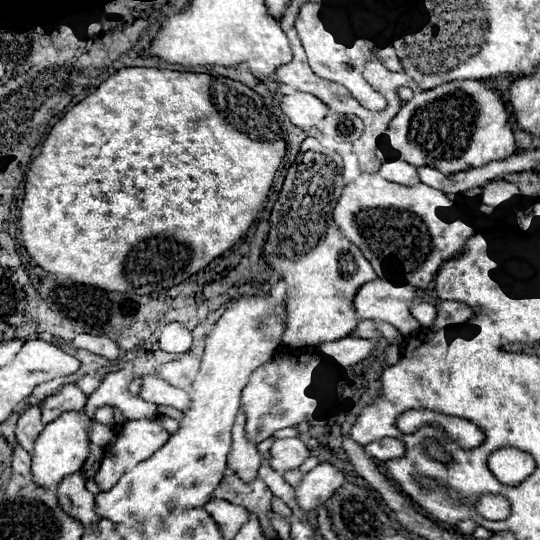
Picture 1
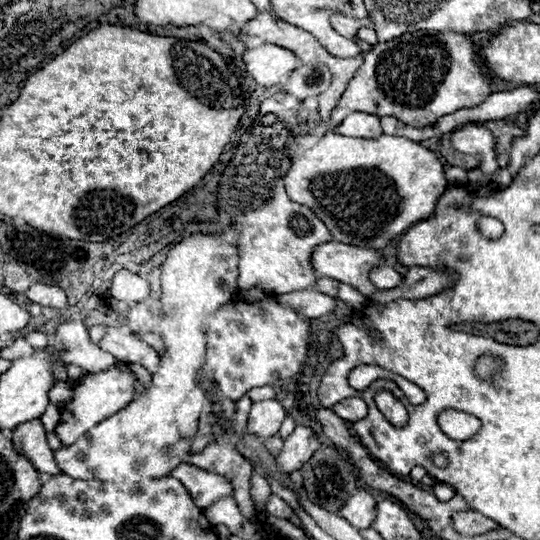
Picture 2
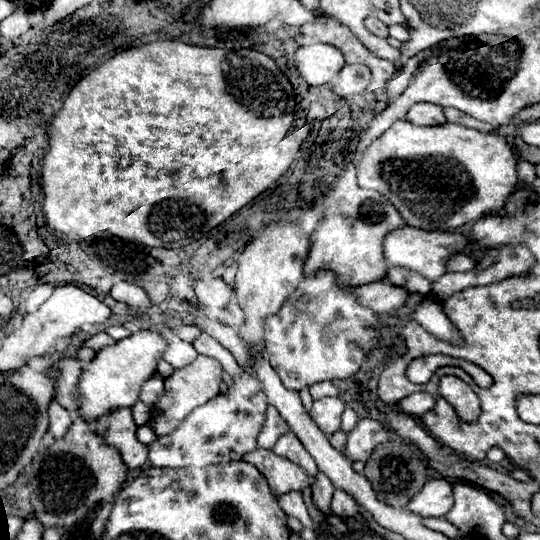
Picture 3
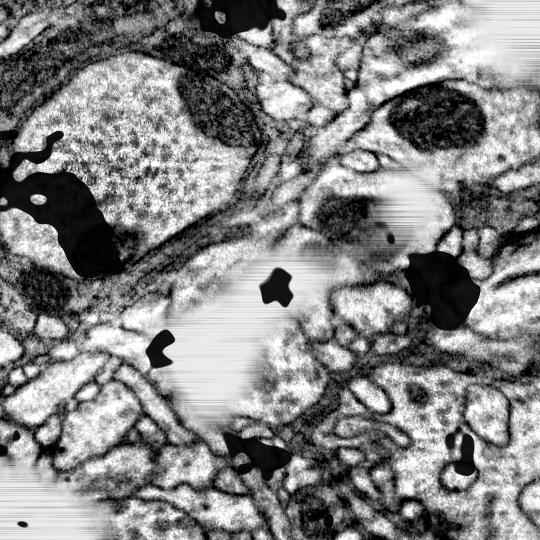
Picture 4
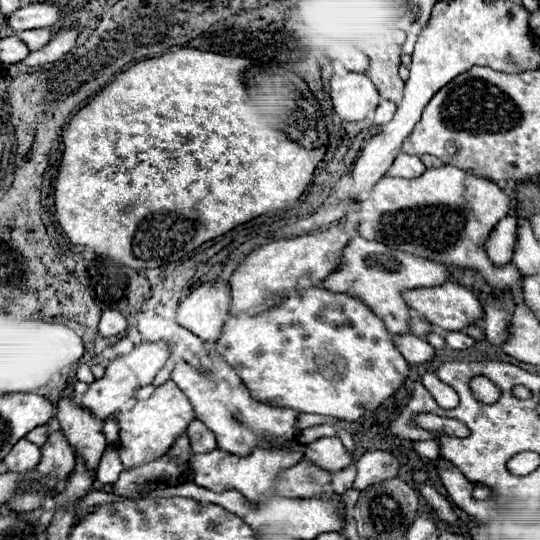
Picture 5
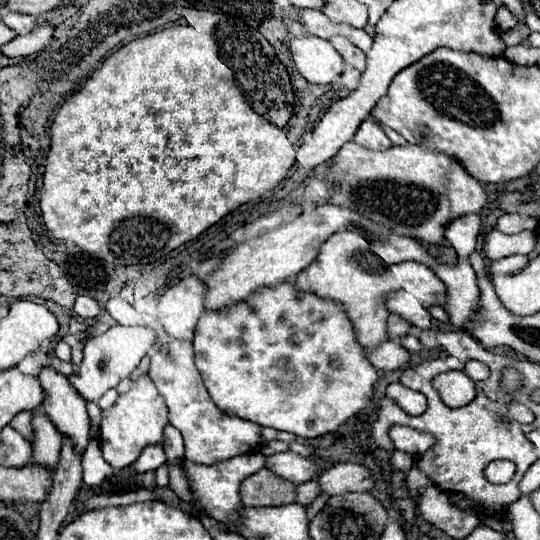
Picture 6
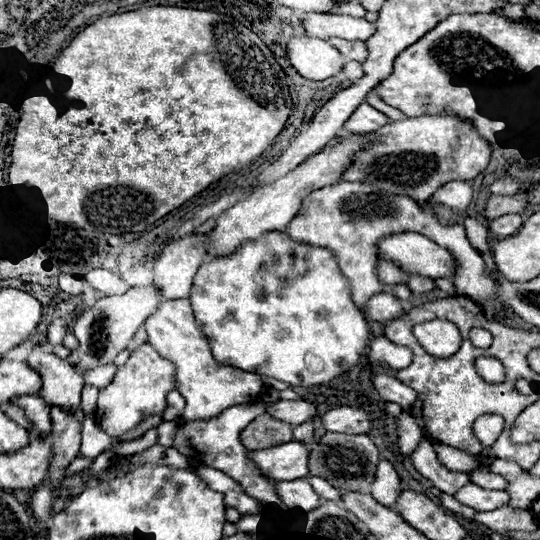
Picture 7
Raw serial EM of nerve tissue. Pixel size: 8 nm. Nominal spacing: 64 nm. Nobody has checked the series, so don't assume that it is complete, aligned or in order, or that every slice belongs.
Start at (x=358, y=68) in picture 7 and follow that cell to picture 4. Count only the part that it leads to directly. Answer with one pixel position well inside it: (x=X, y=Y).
(x=321, y=116)

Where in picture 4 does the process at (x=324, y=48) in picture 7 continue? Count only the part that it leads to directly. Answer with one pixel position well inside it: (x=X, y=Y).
(x=284, y=101)

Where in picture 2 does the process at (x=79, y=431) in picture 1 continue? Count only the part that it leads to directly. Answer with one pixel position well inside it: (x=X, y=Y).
(x=22, y=395)

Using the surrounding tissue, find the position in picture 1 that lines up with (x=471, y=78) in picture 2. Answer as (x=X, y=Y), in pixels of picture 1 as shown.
(x=507, y=130)

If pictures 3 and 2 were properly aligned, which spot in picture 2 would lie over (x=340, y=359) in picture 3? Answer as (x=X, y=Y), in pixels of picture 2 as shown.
(x=286, y=362)

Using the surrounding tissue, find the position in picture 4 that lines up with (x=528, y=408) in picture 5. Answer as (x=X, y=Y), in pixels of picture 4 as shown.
(x=460, y=413)

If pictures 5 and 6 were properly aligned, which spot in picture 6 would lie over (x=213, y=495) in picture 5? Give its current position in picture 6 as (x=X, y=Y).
(x=179, y=498)

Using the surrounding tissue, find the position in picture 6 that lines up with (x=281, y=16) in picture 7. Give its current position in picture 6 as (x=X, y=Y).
(x=290, y=15)

